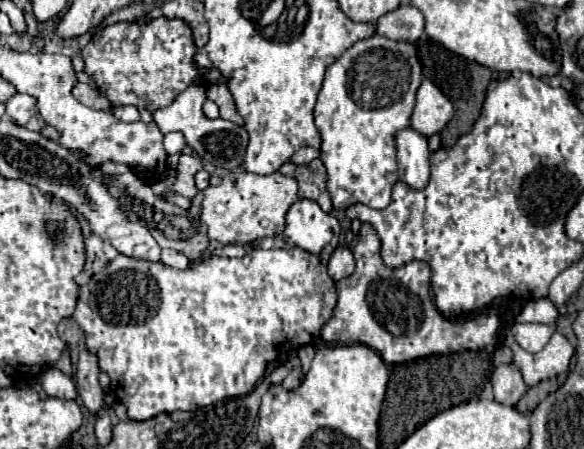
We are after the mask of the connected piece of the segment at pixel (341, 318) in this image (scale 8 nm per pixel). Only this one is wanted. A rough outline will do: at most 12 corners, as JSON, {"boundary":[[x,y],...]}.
{"boundary":[[354,237],[324,341],[368,345],[386,363],[496,349],[500,321],[453,322],[430,267],[380,259]]}

